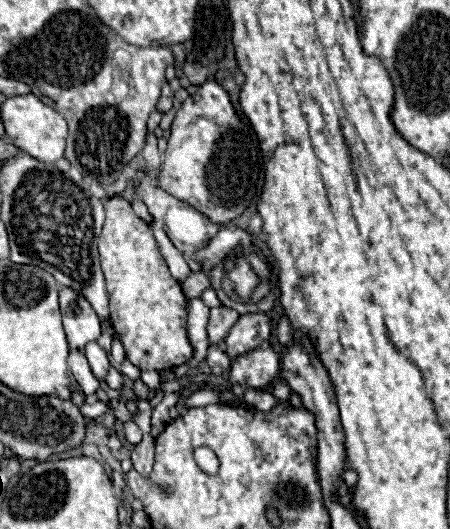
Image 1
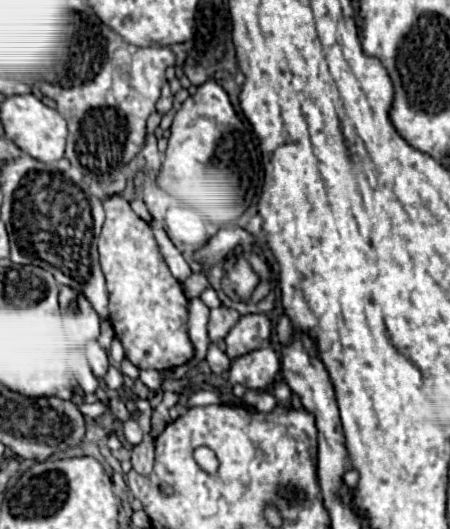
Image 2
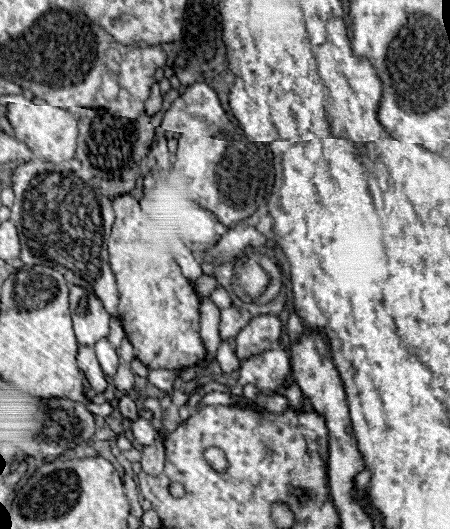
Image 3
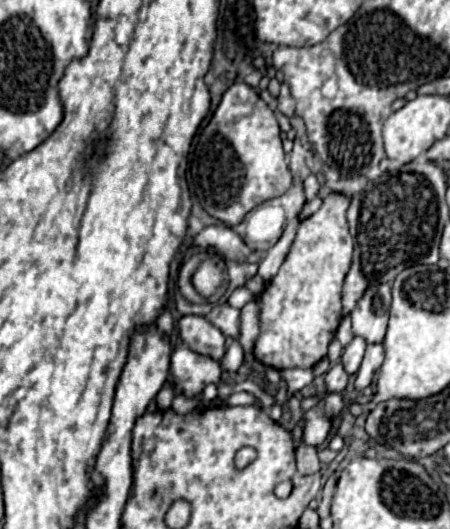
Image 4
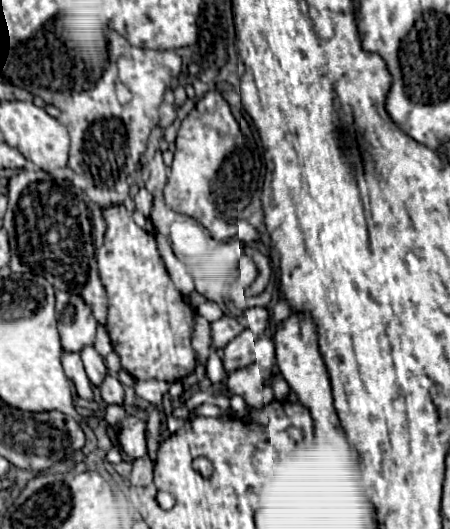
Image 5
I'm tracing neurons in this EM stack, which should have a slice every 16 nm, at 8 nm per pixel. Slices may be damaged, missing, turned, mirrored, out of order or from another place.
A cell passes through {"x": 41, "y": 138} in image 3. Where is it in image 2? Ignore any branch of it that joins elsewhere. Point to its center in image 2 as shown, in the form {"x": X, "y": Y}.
{"x": 41, "y": 132}

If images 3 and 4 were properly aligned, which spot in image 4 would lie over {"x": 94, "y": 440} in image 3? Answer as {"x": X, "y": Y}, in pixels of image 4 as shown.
{"x": 365, "y": 440}

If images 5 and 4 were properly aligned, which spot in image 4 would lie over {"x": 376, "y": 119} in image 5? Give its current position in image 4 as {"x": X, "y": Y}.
{"x": 72, "y": 127}

